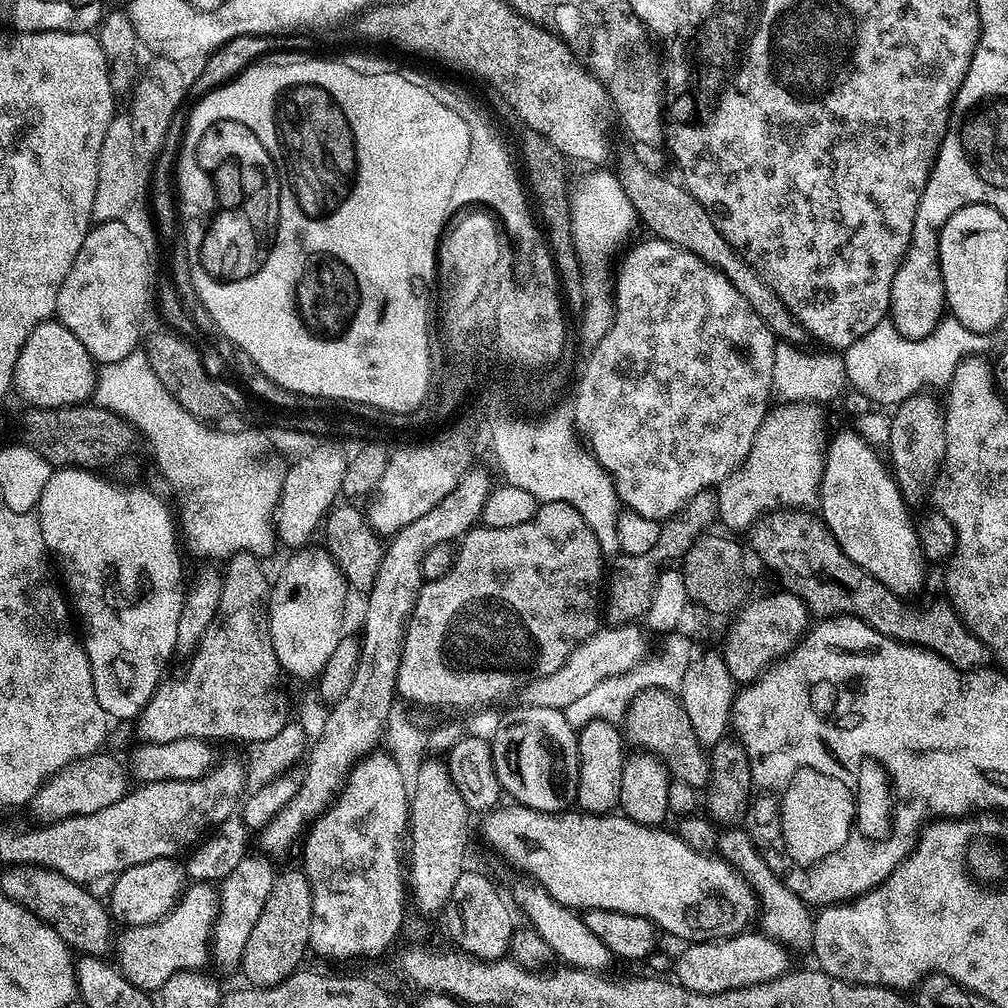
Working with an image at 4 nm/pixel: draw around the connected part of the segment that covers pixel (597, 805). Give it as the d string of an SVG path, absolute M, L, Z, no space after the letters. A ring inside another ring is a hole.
M592 720L579 729L576 741L578 742L576 804L579 811L594 816L615 813L620 802L622 766L626 759L626 751L624 752L626 740L621 729L609 721Z

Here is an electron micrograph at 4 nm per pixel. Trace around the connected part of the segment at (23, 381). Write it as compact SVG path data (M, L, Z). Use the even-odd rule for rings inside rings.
M55 319L39 324L26 338L22 354L14 366L12 387L33 409L69 408L72 404L83 404L93 399L96 390L98 365L91 354L66 330L66 326Z

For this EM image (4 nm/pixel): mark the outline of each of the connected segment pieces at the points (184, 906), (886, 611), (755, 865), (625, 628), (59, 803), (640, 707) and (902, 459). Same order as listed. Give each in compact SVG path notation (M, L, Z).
M189 883L165 916L149 924L125 927L121 936L119 933L119 969L129 982L149 994L159 990L168 978L174 978L174 974L203 969L208 956L210 960L212 932L219 914L219 891L211 883Z
M804 510L769 513L761 517L750 532L761 562L780 575L787 591L804 600L813 617L853 616L891 640L937 652L962 672L976 670L985 663L986 647L983 641L967 627L963 617L947 599L932 600L917 608L906 603L905 597L891 592L866 570L850 562L823 519L813 516Z
M723 827L716 835L715 849L717 855L723 857L729 865L740 872L755 891L762 911L760 916L760 923L762 922L762 924L760 926L763 931L767 931L769 935L786 944L790 944L792 940L807 937L814 919L809 907L770 870L769 864L762 858L752 836L745 827Z
M639 623L617 624L604 626L595 632L590 638L586 638L566 658L566 662L554 674L550 674L542 680L536 680L526 689L527 703L534 708L564 708L570 706L570 702L584 697L600 682L614 678L616 675L633 672L645 663L644 655L648 652L648 640L644 637L645 629Z
M107 750L92 752L81 760L70 762L61 772L56 772L47 784L40 788L34 801L34 808L44 815L41 817L49 821L64 820L67 816L98 814L98 810L114 806L114 802L118 802L130 791L130 772L125 765L124 768Z
M652 689L641 693L631 702L624 717L624 730L629 741L660 756L668 767L669 775L692 787L705 789L712 774L711 757L706 746L694 733L685 708L679 699L665 689Z
M933 395L910 396L895 405L890 416L890 436L886 445L889 456L887 459L890 461L890 471L896 477L897 484L900 485L900 493L912 506L922 503L927 496L929 499L935 482L940 477L940 470L944 467L946 430L942 404L941 401L939 404L930 396Z

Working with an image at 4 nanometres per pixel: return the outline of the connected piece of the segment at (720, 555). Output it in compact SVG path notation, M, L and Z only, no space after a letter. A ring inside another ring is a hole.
M712 535L701 536L682 558L687 599L706 613L732 614L745 603L744 595L748 592L748 572L744 569L744 548L738 541L731 540L731 538L736 539L731 535L728 535L729 537Z

